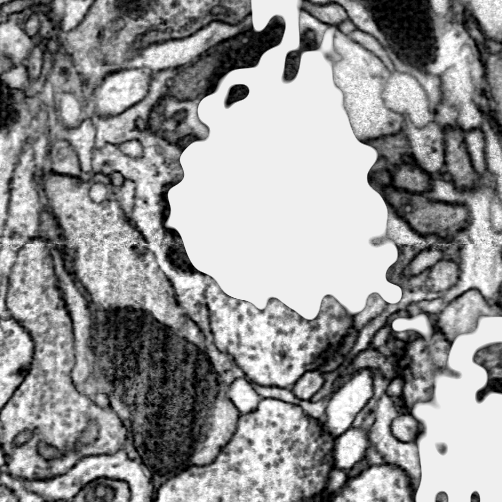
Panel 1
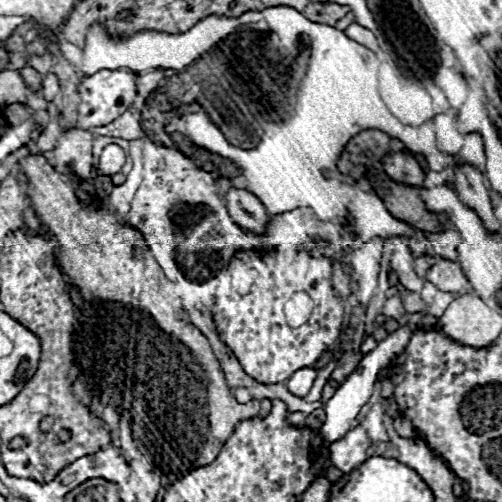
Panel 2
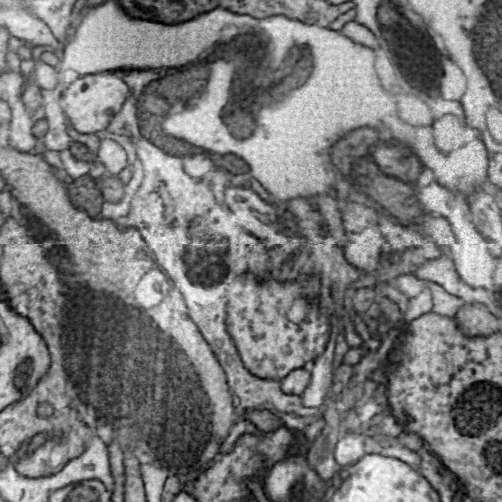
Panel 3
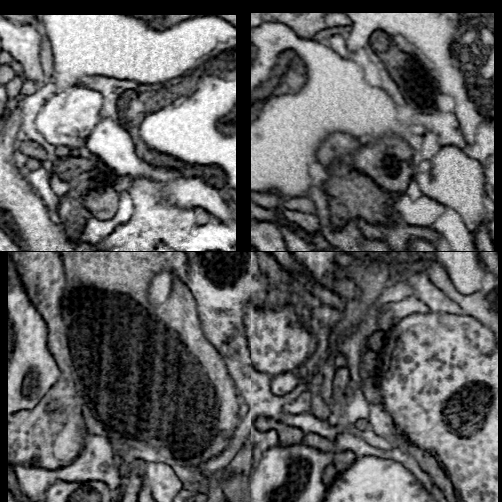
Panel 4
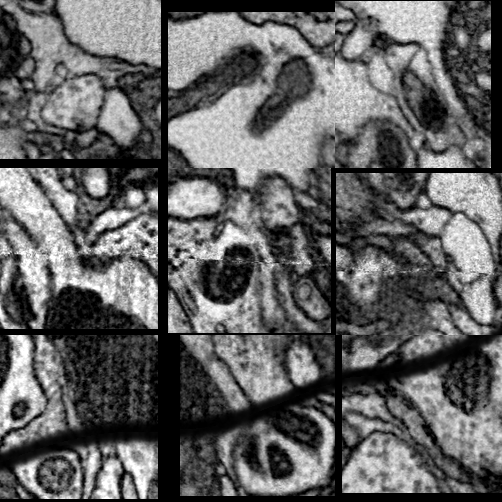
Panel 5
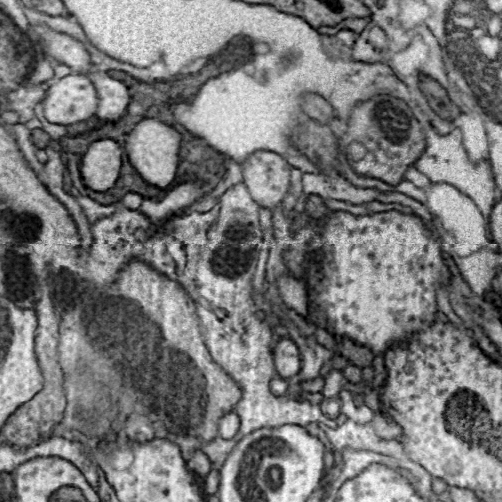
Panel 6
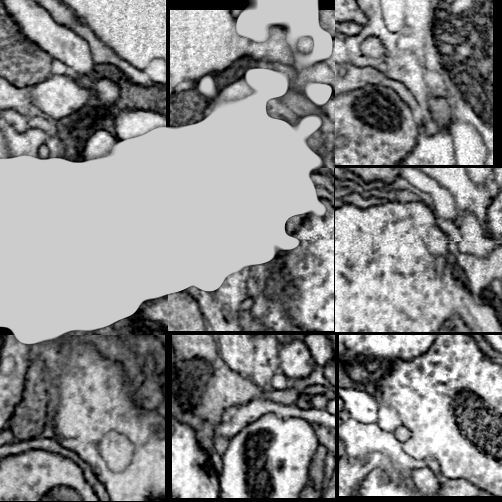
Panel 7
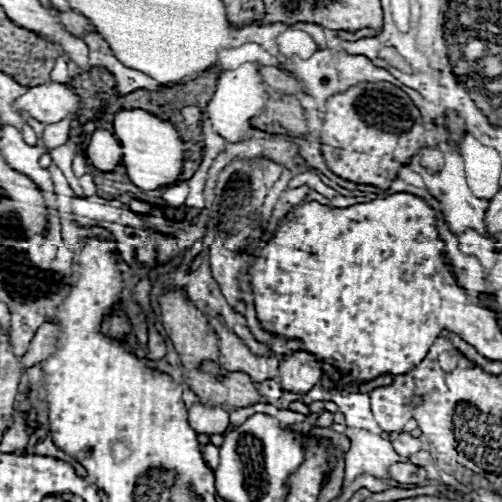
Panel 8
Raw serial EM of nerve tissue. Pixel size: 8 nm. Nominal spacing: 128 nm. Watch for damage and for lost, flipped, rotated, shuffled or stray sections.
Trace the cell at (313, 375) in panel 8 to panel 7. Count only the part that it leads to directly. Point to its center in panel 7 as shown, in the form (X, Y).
(297, 362)

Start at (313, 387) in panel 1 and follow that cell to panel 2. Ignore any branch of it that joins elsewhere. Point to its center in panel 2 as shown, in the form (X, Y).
(300, 385)

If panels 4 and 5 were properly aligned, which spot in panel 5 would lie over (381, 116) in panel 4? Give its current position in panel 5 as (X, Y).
(382, 120)

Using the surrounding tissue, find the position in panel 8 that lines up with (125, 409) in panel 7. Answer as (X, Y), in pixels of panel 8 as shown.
(128, 410)

